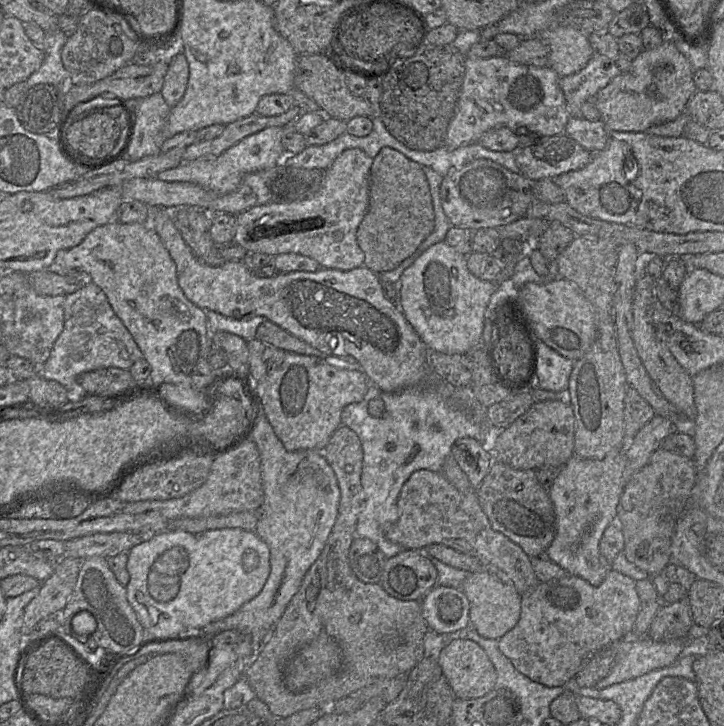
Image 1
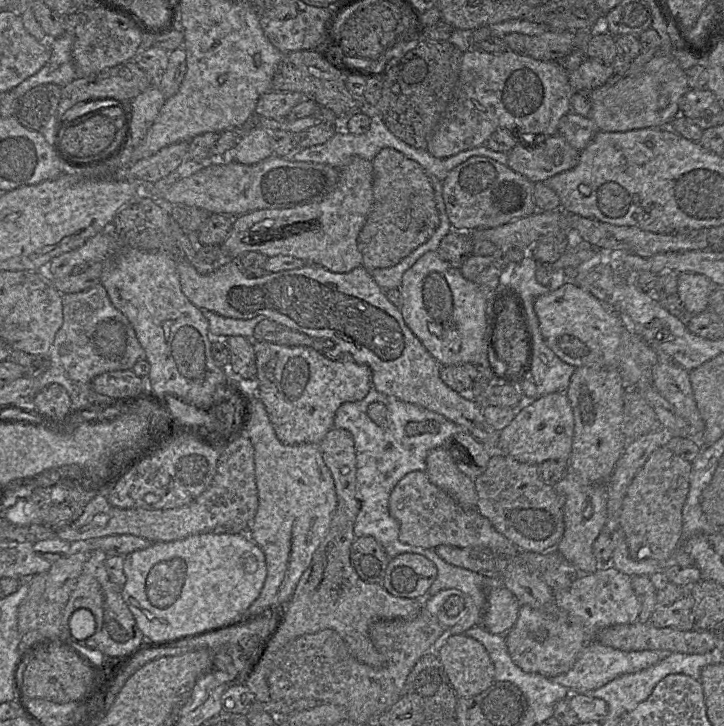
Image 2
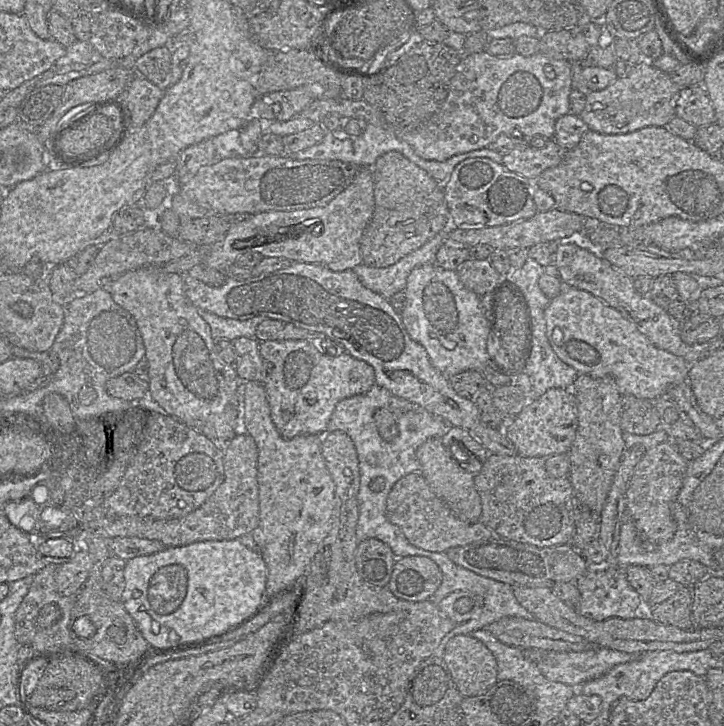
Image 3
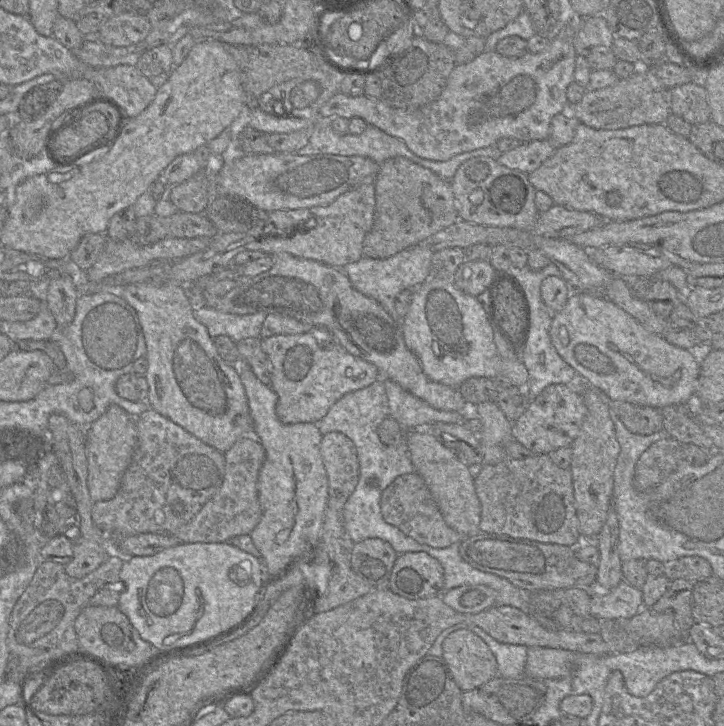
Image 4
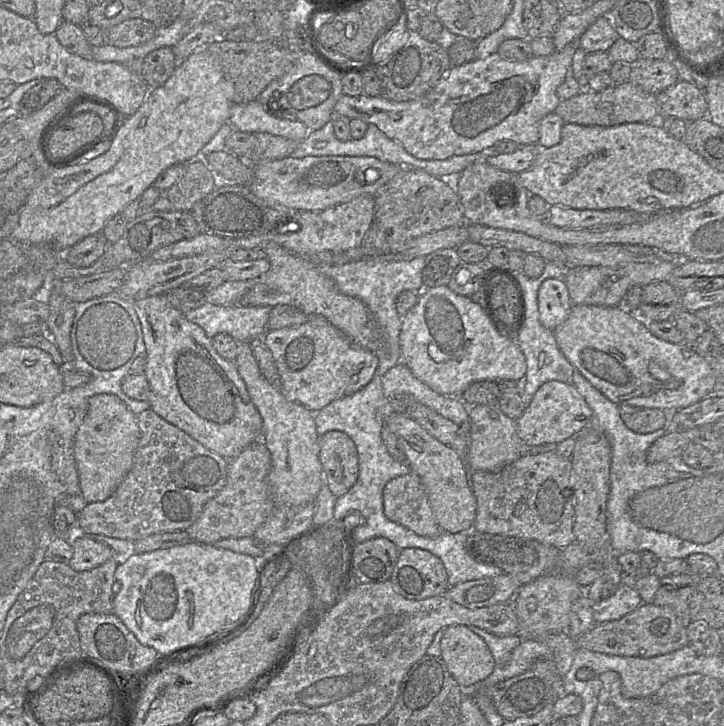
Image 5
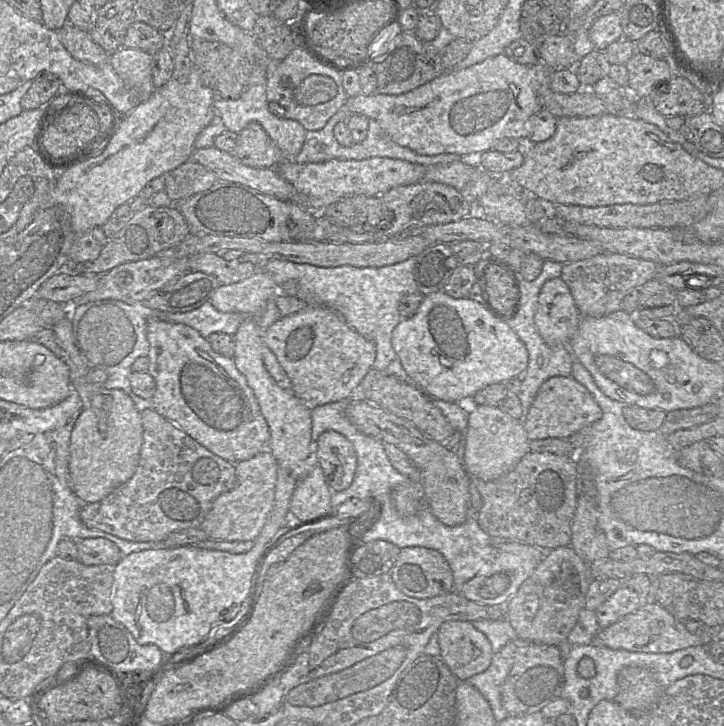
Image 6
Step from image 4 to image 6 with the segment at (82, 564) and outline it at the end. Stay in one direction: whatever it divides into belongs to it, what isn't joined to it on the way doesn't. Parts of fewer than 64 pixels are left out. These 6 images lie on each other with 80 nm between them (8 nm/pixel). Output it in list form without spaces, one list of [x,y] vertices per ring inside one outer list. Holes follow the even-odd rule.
[[[83,539],[76,542],[78,561],[86,566],[116,565],[122,559],[119,548],[106,539]]]

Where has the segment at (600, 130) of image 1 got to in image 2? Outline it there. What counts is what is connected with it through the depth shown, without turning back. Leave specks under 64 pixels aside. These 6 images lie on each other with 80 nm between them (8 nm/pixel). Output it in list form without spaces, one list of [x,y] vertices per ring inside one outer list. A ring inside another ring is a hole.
[[[573,112],[563,116],[558,123],[558,135],[579,152],[587,147],[597,132],[597,126],[591,119]]]

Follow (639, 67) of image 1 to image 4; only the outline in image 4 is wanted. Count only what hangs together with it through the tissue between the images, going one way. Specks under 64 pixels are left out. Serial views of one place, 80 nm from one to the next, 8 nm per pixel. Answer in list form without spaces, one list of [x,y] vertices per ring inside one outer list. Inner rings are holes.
[[[638,68],[627,78],[619,79],[615,84],[601,88],[586,88],[580,102],[569,105],[568,110],[581,123],[595,128],[615,130],[642,124],[665,124],[671,114],[670,89],[664,87],[648,68]]]

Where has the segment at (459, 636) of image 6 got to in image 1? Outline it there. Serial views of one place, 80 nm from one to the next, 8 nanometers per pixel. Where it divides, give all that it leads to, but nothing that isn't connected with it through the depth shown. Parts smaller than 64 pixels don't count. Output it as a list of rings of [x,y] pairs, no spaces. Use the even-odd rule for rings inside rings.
[[[455,639],[435,658],[456,699],[476,699],[494,689],[495,669],[483,649],[467,639]]]

